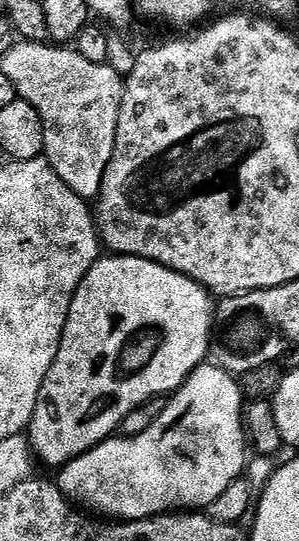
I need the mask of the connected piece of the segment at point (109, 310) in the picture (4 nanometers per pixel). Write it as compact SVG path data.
M103 255L92 270L80 282L76 294L72 298L72 306L68 310L68 322L64 326L64 334L60 342L60 350L56 354L56 362L52 362L52 370L48 370L48 378L44 378L44 386L40 386L40 398L36 398L36 410L30 419L28 437L33 455L42 460L53 470L61 469L62 465L85 452L91 452L97 444L111 439L119 431L121 423L137 408L148 403L154 397L169 397L181 388L182 383L190 377L199 364L207 363L212 352L212 333L214 331L214 313L216 300L206 289L201 288L192 278L179 272L168 270L151 260L136 258L135 256Z

